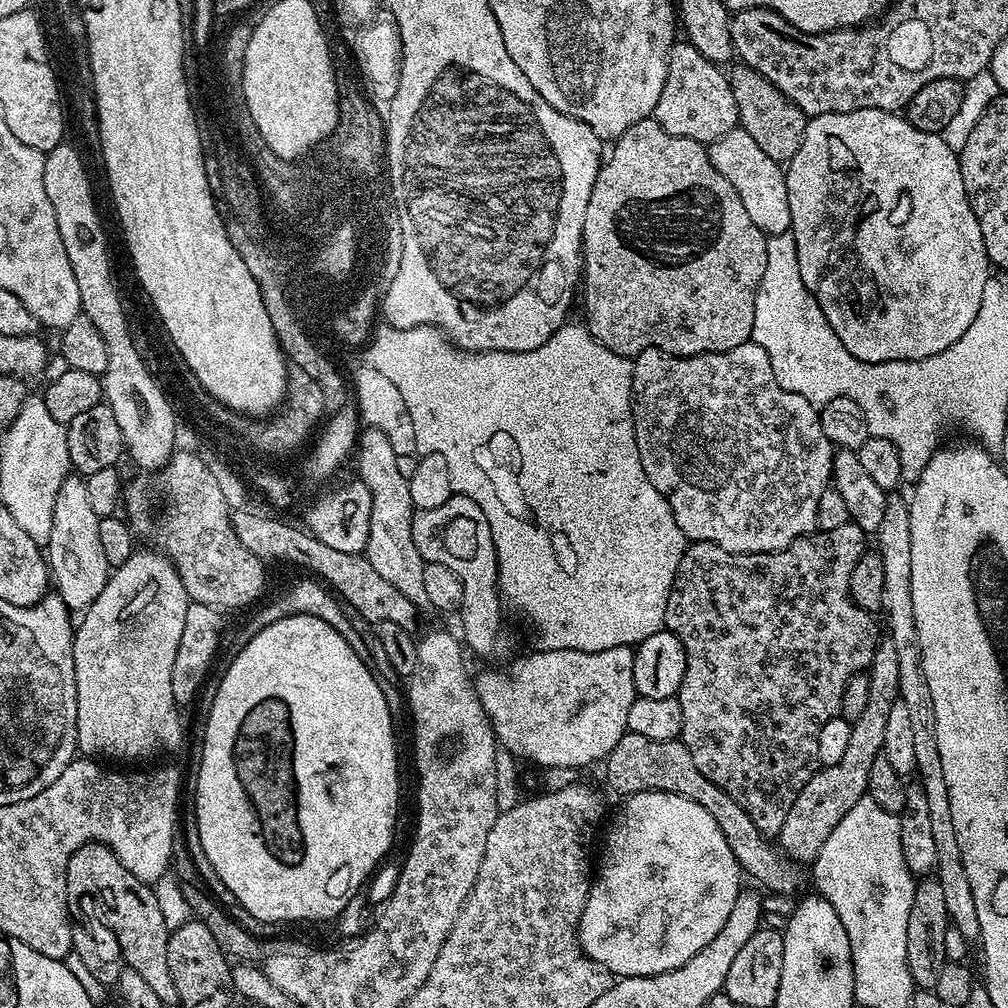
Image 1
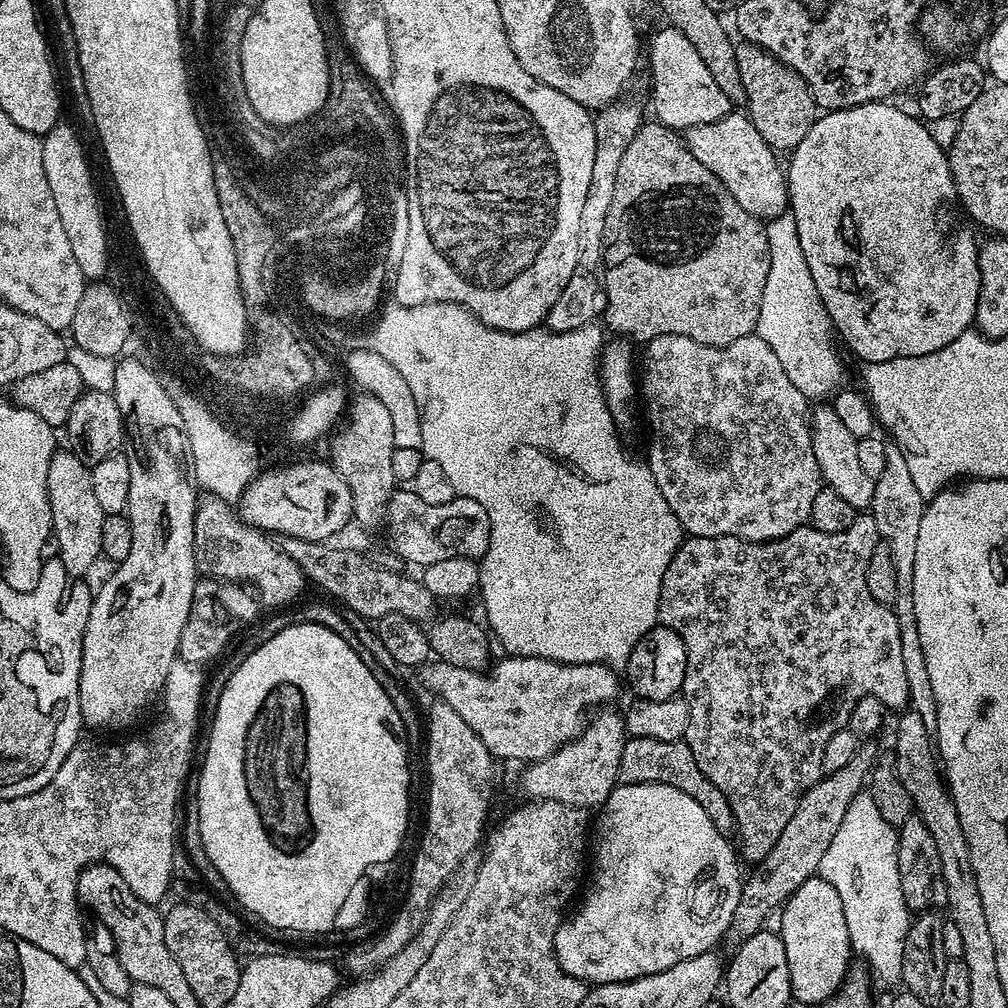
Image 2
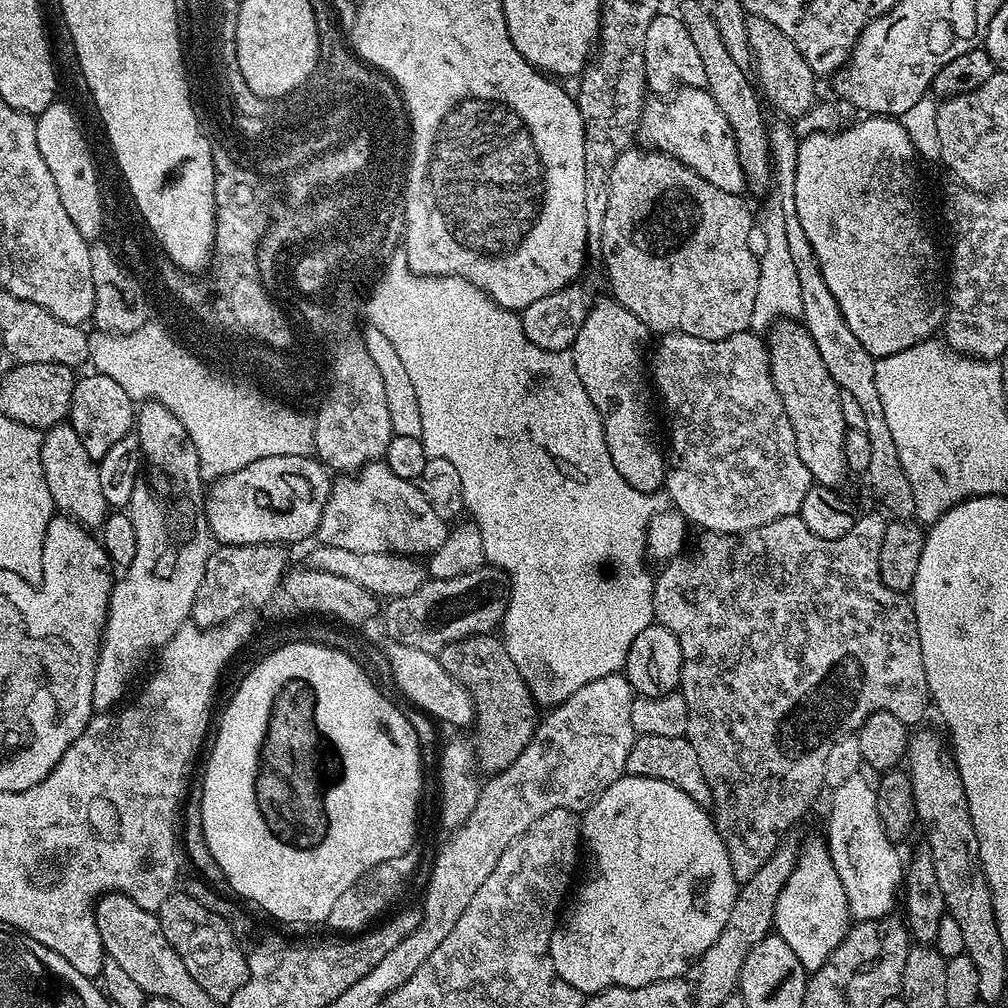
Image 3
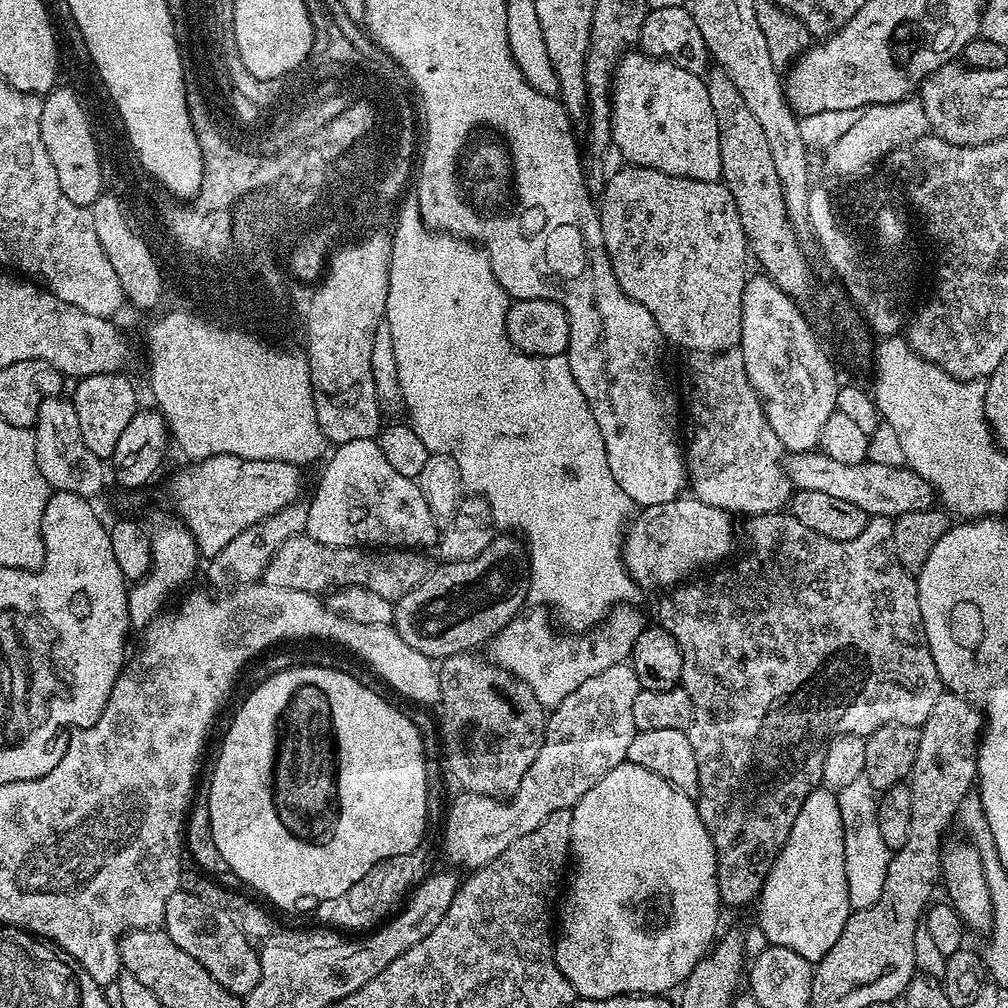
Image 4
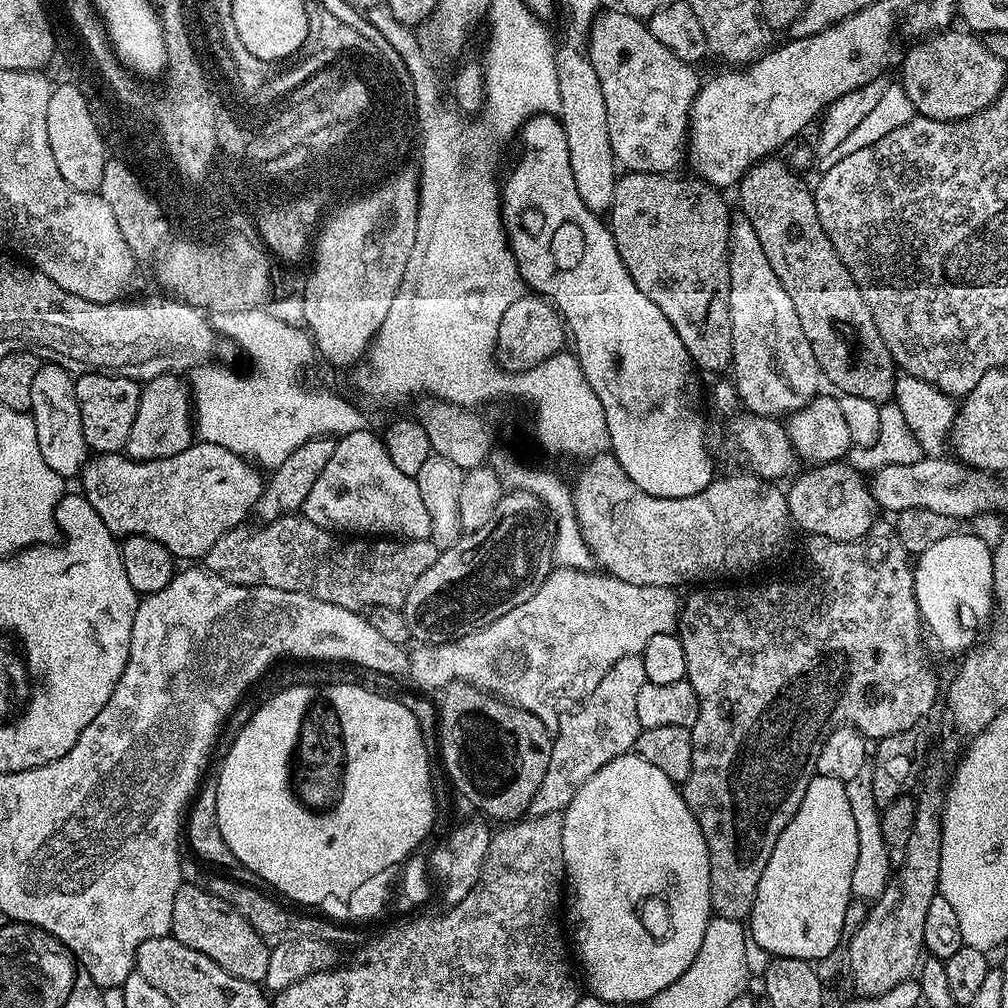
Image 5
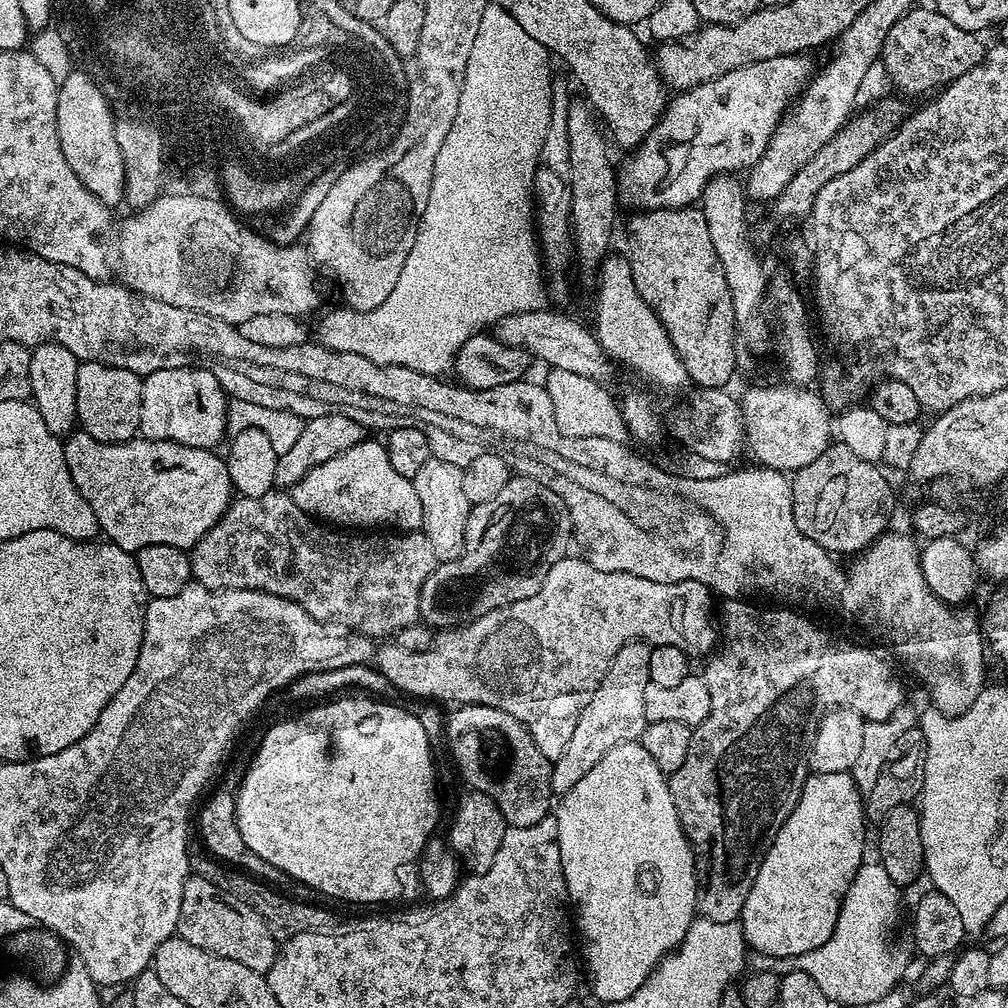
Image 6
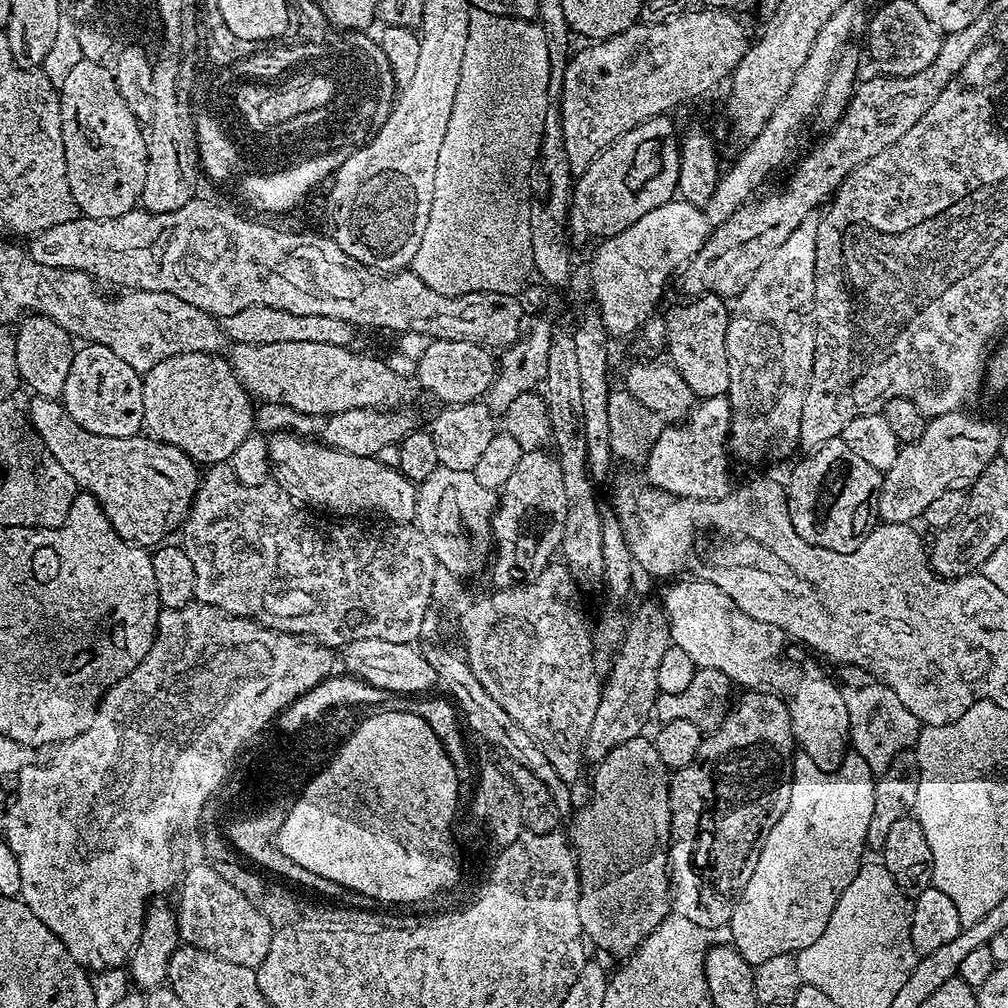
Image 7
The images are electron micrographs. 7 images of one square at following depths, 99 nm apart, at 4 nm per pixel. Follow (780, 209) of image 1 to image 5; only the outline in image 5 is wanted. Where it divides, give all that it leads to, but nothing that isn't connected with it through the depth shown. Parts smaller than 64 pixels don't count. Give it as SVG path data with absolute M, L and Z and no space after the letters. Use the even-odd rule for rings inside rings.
M623 10L616 12L601 11L597 15L596 21L592 24L592 31L588 33L588 57L594 66L594 74L598 74L598 82L602 82L602 98L606 102L606 130L610 130L610 146L612 154L616 157L616 163L621 169L630 172L658 172L661 174L672 174L677 171L676 167L686 160L686 145L688 142L688 115L692 109L694 98L700 92L702 76L696 73L697 69L690 64L683 64L673 52L666 50L654 34L650 34L647 23L639 16L631 16Z

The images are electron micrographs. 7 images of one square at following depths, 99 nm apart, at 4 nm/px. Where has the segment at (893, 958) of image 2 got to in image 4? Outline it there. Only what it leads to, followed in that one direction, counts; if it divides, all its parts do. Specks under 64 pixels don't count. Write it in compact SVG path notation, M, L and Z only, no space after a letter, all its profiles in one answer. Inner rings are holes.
M864 775L854 778L850 786L842 786L836 797L842 810L844 845L846 846L846 890L848 903L853 909L874 906L882 894L886 882L886 870L890 866L893 852L886 846L882 833L878 831L878 793L870 786L870 778Z

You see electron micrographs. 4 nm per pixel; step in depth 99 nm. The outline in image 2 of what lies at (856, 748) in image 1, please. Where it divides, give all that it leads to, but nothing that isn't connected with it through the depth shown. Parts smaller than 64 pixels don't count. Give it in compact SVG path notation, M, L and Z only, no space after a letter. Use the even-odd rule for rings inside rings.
M872 742L861 743L854 758L850 758L850 762L842 766L842 770L821 775L820 781L810 786L806 794L802 794L798 806L794 806L790 822L786 822L786 827L782 829L778 842L774 842L770 854L766 854L766 858L762 858L741 883L738 907L734 909L734 918L728 927L727 943L739 946L743 940L761 931L767 925L764 923L771 918L772 911L774 916L777 909L794 894L794 890L802 886L802 882L819 873L822 857L834 834L838 834L838 826L842 826L842 817L850 808L850 802L865 787L877 755L878 748Z

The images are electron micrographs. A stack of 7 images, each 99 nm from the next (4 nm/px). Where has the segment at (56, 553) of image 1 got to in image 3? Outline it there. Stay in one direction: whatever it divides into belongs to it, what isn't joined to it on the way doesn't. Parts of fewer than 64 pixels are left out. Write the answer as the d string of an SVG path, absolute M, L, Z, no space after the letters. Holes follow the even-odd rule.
M65 422L56 424L53 428L47 429L42 436L42 474L46 478L46 486L50 486L53 505L63 515L78 521L89 530L99 529L104 523L105 516L110 511L106 498L102 498L102 485L98 482L98 464L86 454L86 446L82 446L78 434L74 434L71 423Z

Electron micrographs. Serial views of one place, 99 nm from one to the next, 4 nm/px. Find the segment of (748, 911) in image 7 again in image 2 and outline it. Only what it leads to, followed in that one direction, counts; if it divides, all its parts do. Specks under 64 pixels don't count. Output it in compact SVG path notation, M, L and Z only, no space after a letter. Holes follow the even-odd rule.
M817 874L794 890L794 894L783 904L779 916L778 931L782 946L786 946L786 962L790 962L793 1001L797 1005L815 1006L838 991L854 960L842 898L838 898L838 890L834 890L830 882Z

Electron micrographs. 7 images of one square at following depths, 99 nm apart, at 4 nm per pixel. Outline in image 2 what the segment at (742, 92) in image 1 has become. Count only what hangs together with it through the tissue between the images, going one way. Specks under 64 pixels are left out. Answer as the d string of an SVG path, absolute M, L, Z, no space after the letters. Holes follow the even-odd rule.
M740 42L736 44L738 75L742 78L746 115L754 130L777 153L788 154L806 138L812 124L818 118L816 99L810 94L804 79L790 66L783 64L774 54L760 48L757 44Z

